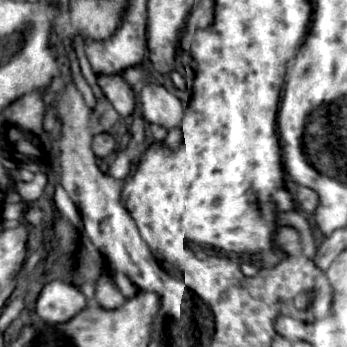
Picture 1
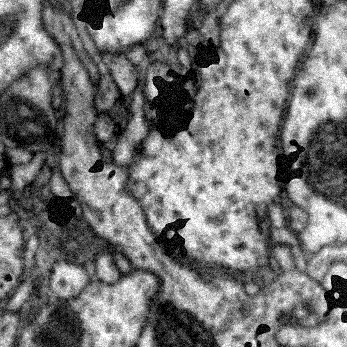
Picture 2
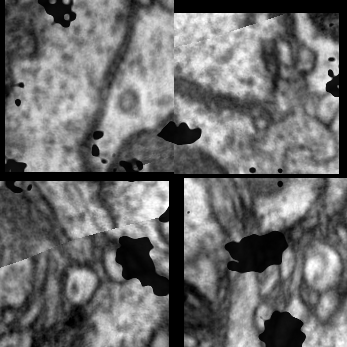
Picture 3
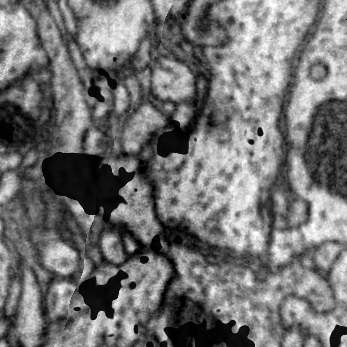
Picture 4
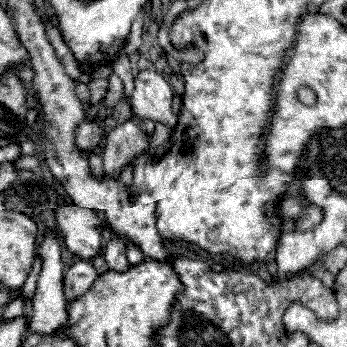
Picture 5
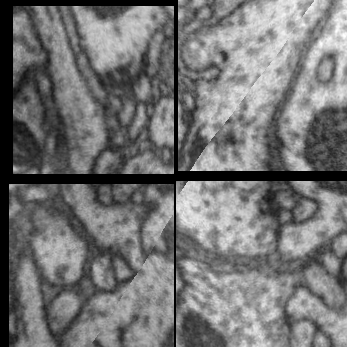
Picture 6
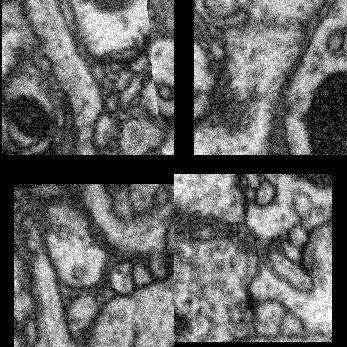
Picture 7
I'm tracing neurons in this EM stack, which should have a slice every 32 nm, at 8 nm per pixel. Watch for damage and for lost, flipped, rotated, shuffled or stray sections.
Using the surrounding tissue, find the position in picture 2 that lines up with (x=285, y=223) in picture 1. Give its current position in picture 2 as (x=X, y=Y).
(x=278, y=240)

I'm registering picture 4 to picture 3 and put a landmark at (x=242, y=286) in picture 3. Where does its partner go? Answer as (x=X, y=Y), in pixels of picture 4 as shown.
(x=69, y=107)

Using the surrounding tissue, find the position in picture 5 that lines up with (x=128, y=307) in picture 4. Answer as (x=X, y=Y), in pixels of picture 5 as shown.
(x=127, y=314)

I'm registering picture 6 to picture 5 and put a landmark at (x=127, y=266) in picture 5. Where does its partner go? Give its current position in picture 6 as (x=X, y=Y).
(x=116, y=286)

